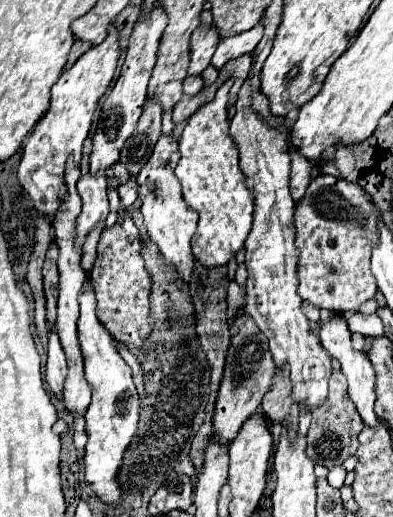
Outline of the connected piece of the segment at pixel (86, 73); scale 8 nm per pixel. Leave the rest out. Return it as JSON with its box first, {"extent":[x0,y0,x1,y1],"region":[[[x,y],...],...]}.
{"extent":[18,23,118,217],"region":[[[112,23],[108,29],[108,37],[100,45],[92,45],[68,71],[62,73],[58,83],[52,87],[52,105],[46,117],[36,125],[22,147],[22,161],[18,165],[18,183],[22,189],[32,197],[36,203],[38,213],[54,217],[62,195],[66,193],[64,187],[64,165],[68,155],[74,155],[74,161],[80,163],[82,157],[82,143],[90,131],[94,109],[98,107],[100,97],[106,93],[110,79],[114,77],[118,63],[118,29]]]}

